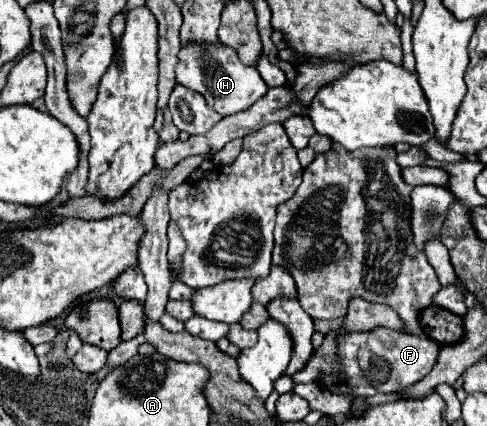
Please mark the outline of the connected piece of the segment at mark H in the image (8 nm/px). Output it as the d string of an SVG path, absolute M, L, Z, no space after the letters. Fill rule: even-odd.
M188 43L178 53L176 65L176 83L184 85L186 89L198 91L208 107L212 107L220 115L234 115L246 111L262 99L268 91L266 83L262 81L258 69L254 65L244 65L236 51L222 45L222 43Z

